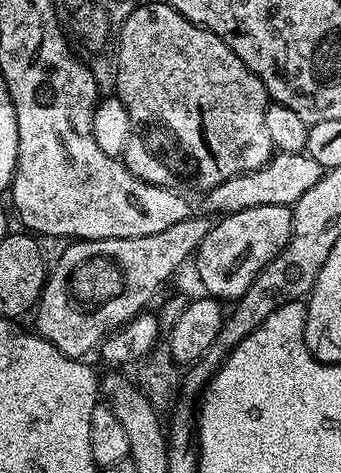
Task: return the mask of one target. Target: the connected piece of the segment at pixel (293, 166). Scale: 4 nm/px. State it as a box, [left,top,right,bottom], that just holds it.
[211,152,324,215]

